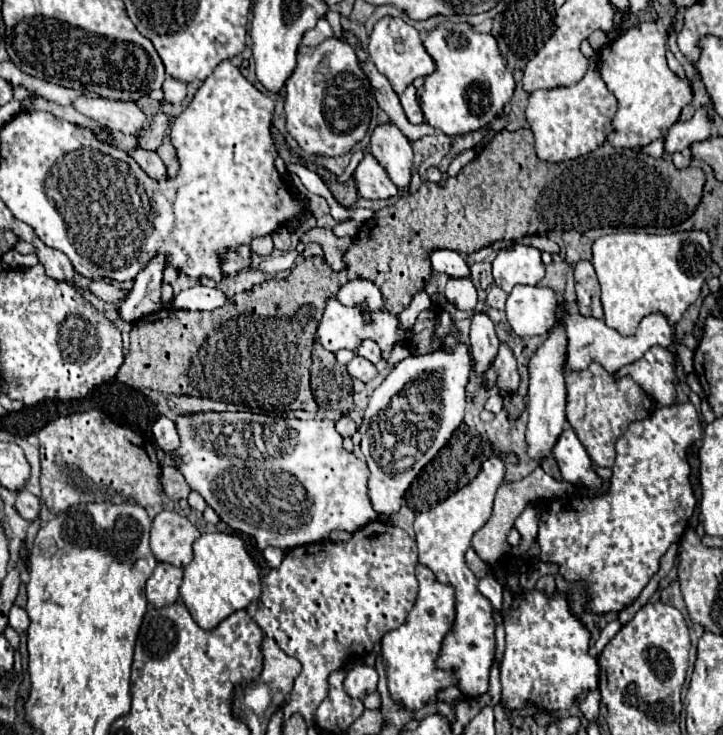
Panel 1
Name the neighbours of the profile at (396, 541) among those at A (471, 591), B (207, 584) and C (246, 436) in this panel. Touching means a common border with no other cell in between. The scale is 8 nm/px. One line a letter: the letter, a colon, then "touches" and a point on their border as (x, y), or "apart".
A: touches (417, 550)
B: touches (260, 594)
C: touches (307, 544)

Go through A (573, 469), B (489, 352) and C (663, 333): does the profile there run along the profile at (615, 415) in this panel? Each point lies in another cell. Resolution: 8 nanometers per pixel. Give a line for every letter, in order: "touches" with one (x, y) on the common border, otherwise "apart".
A: touches (581, 443)
B: apart
C: touches (595, 363)

